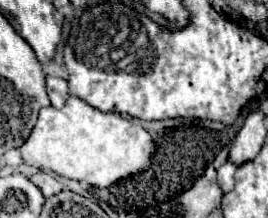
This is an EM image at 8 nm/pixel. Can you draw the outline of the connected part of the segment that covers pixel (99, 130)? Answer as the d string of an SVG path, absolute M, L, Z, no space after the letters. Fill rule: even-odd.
M70 96L60 110L54 106L40 108L28 140L18 148L26 164L70 180L84 180L96 188L108 188L130 174L146 170L154 150L152 136L136 120L116 112L100 112L78 96Z

